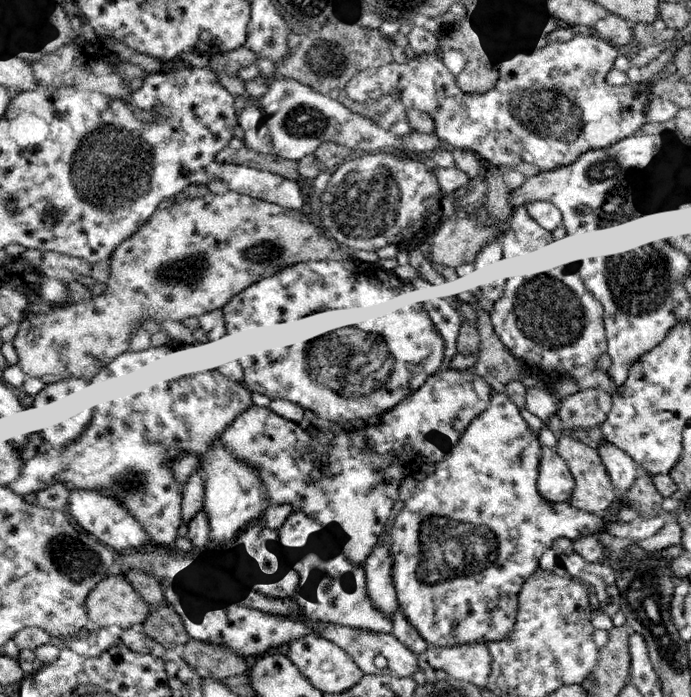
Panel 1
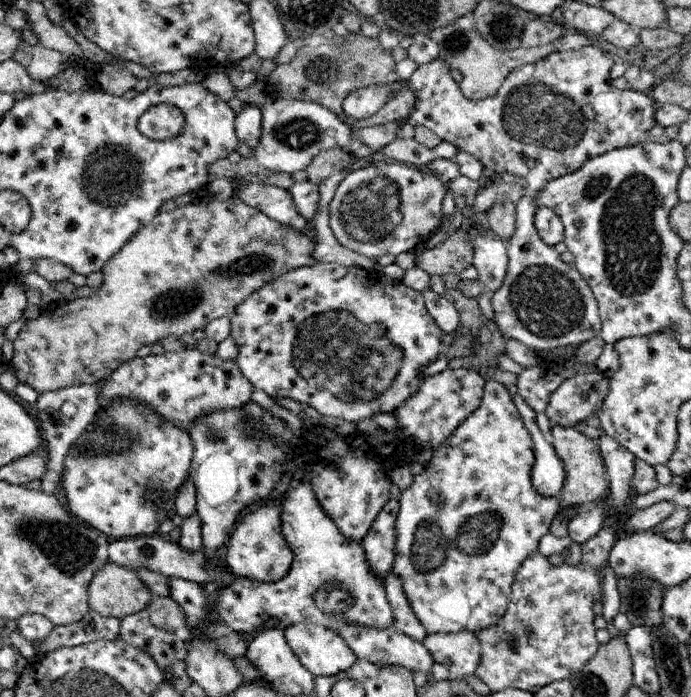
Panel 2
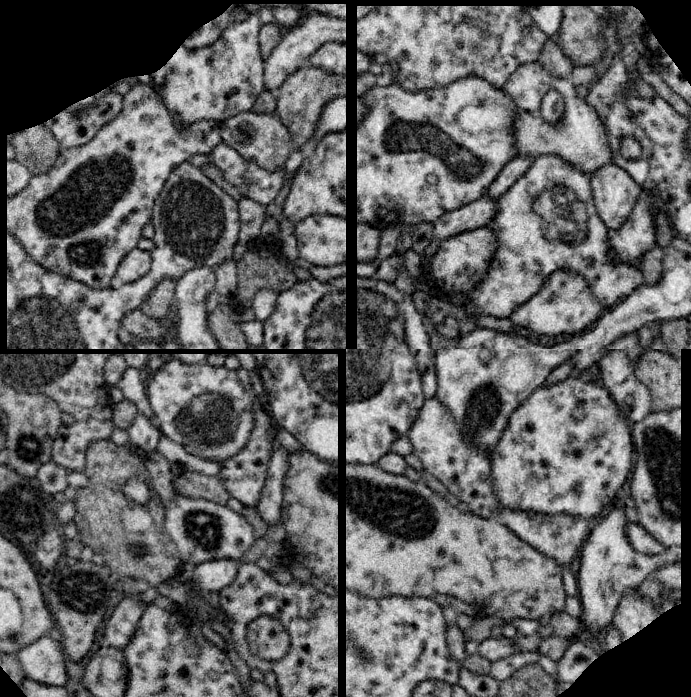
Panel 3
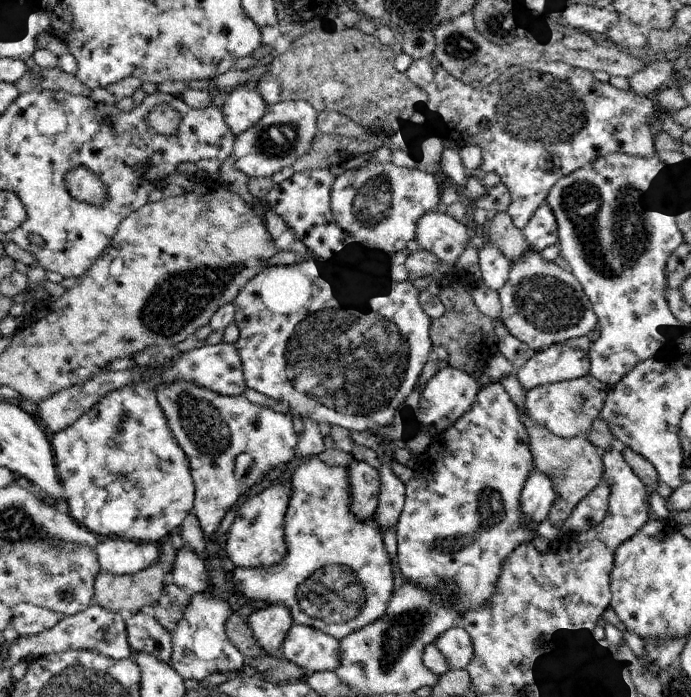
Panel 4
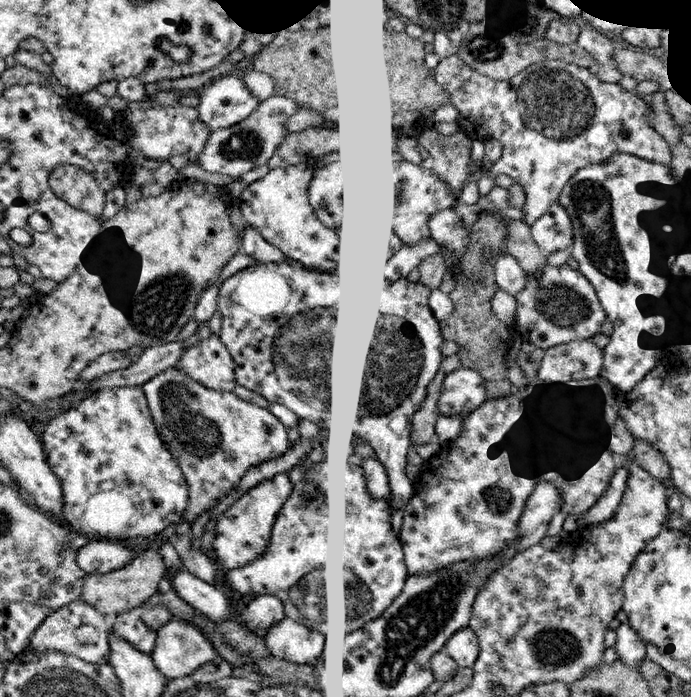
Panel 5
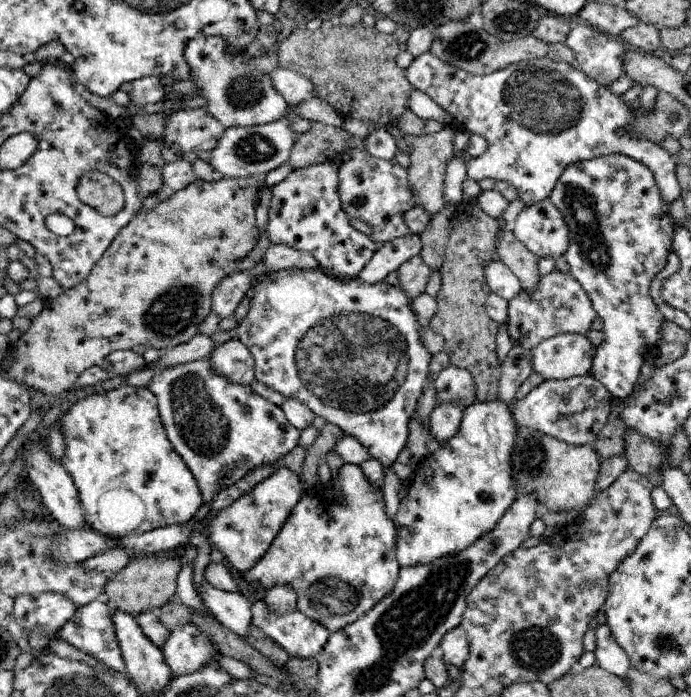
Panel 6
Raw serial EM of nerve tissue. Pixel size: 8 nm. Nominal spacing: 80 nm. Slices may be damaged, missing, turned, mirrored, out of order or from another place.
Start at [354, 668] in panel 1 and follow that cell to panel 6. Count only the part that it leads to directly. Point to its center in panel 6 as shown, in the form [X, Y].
[301, 636]

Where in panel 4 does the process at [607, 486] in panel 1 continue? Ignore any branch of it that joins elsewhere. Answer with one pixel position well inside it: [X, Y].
[573, 465]

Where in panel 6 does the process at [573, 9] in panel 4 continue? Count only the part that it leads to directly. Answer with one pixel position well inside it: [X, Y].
[616, 20]

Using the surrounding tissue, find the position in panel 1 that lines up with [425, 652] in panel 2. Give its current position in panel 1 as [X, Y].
[428, 662]

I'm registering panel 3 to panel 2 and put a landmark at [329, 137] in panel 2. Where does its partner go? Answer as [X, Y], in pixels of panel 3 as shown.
[180, 495]

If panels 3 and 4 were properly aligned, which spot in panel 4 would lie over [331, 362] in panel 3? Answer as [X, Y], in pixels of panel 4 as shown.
[343, 338]

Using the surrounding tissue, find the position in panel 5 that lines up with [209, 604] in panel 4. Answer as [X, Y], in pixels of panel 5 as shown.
[196, 604]

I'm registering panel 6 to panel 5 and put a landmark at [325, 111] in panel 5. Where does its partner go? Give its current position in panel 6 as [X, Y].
[348, 112]

